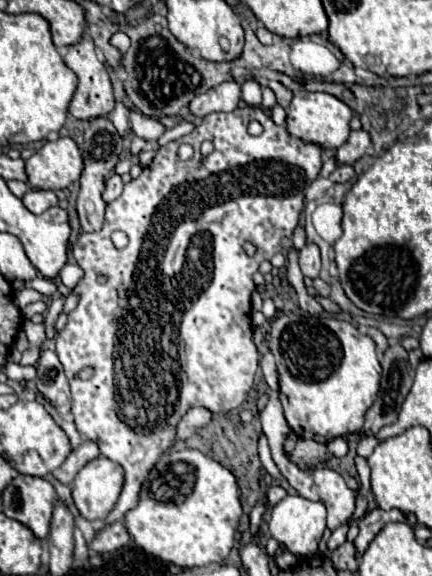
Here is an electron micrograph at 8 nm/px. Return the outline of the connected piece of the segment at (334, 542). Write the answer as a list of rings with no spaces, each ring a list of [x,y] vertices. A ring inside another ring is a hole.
[[[343,526],[343,528],[337,528],[337,530],[333,530],[333,532],[331,532],[331,538],[329,538],[329,542],[327,542],[327,550],[329,550],[329,552],[331,552],[331,550],[335,550],[339,544],[343,544],[343,542],[345,542],[347,528],[349,528],[349,526]]]

